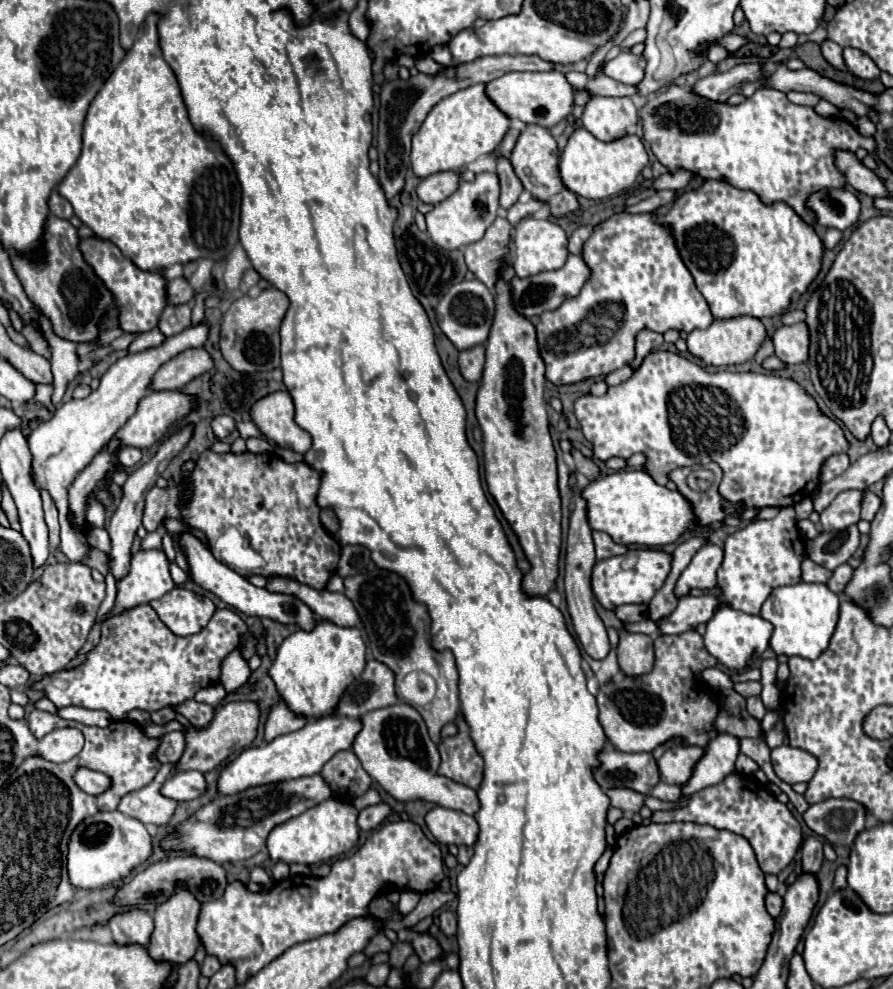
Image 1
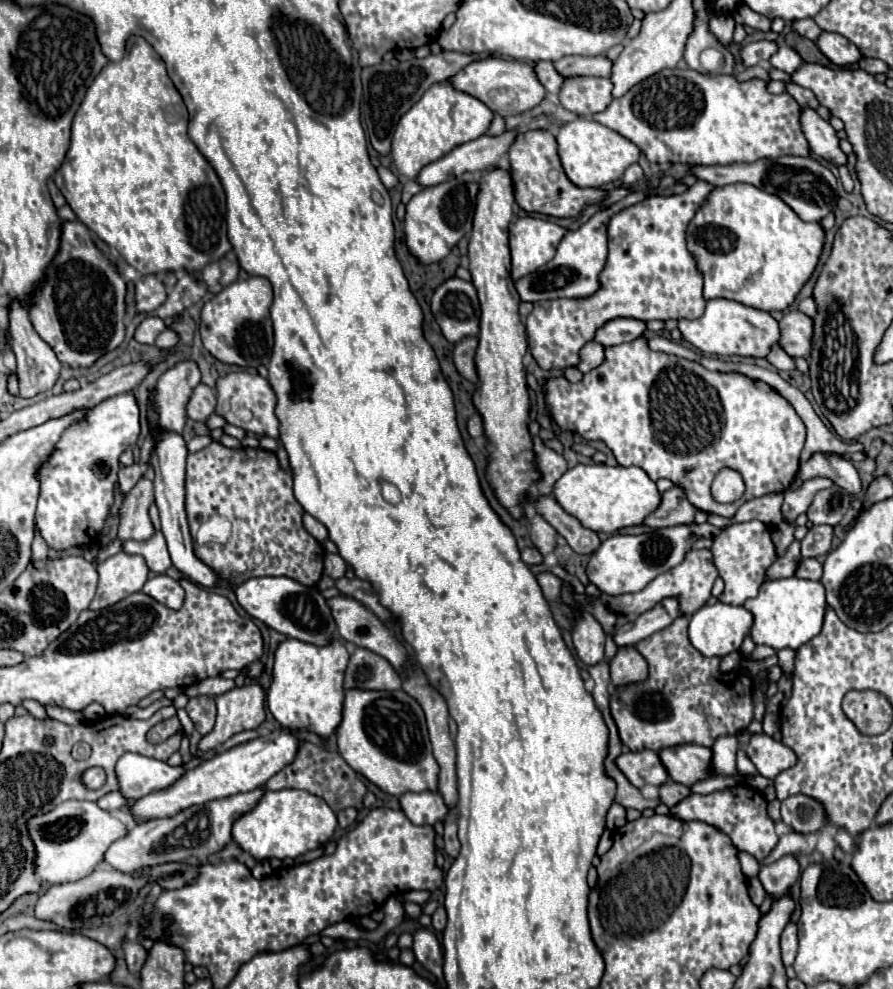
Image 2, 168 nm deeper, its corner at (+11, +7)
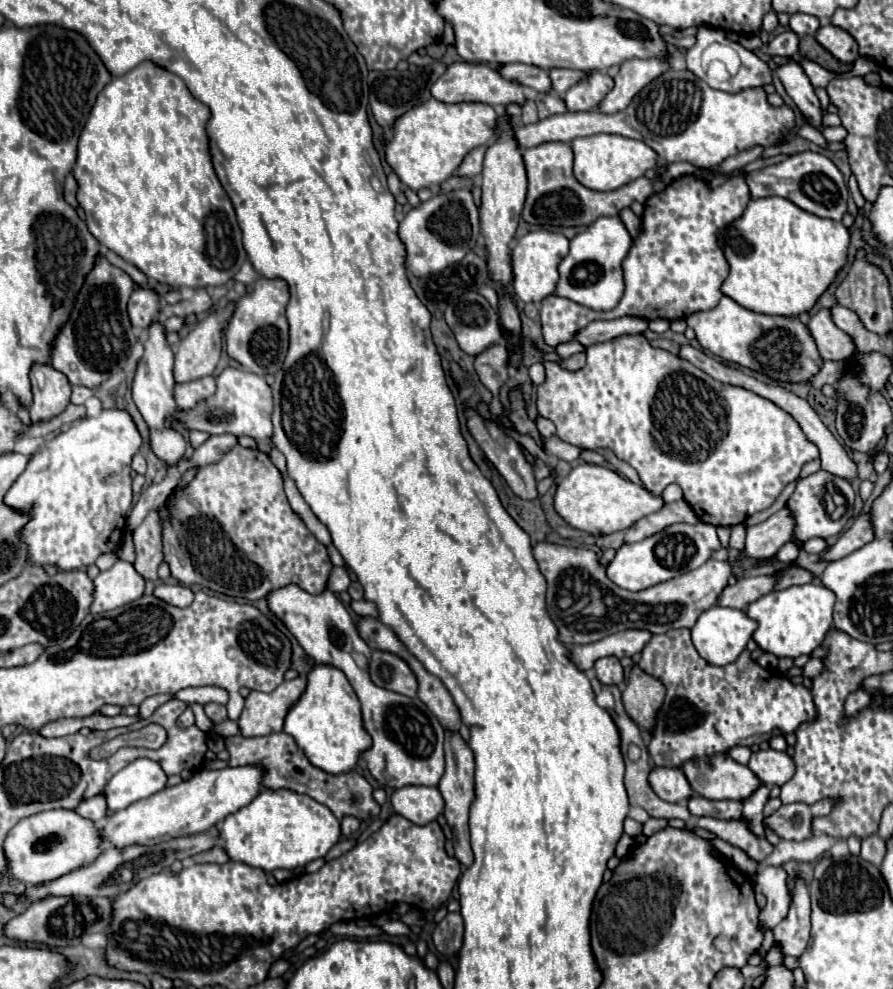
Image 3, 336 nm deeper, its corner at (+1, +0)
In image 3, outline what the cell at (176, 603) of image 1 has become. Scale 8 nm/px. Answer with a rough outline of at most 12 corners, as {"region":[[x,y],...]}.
{"region":[[157,584],[155,596],[185,608],[193,602],[191,588]]}

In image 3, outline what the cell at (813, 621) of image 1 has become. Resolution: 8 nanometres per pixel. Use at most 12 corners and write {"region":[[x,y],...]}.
{"region":[[819,582],[769,592],[745,610],[777,658],[811,654],[833,620]]}

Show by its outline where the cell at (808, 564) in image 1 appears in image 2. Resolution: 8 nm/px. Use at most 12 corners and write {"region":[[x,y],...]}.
{"region":[[793,541],[769,569],[769,579],[793,577],[801,563],[801,545]]}

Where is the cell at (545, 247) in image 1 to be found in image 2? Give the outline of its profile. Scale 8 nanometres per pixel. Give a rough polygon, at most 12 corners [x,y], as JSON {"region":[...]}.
{"region":[[537,217],[509,227],[511,277],[549,261],[565,229]]}

